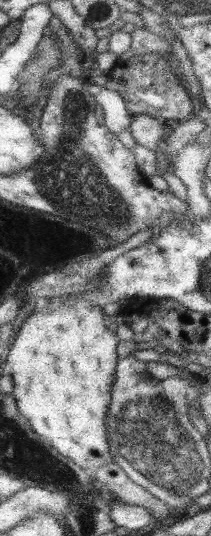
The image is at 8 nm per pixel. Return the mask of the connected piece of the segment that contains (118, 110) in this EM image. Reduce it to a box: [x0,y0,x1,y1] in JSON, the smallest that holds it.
[86,83,134,136]

